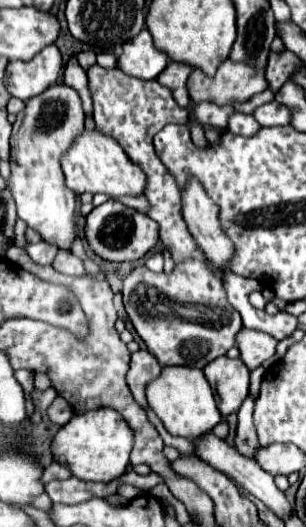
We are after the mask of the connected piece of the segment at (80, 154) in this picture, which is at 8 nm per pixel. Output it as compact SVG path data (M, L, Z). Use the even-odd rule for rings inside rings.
M85 128L83 134L79 134L79 138L75 138L75 142L69 146L69 150L63 152L61 168L65 174L67 186L75 194L105 192L111 198L115 198L115 196L125 196L125 194L137 196L137 194L143 194L143 188L145 188L143 170L127 158L127 154L121 150L117 140L99 132L97 128L93 128L93 130Z

